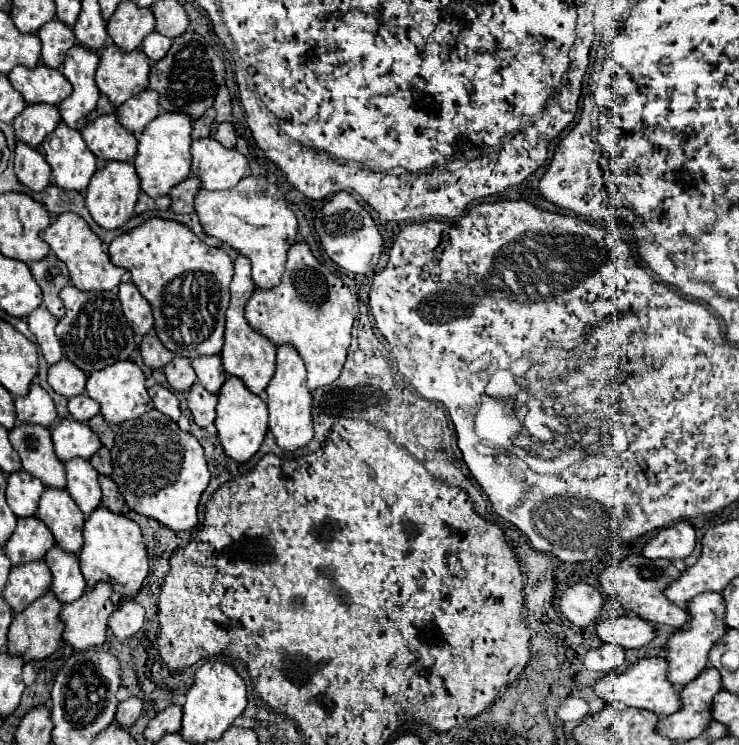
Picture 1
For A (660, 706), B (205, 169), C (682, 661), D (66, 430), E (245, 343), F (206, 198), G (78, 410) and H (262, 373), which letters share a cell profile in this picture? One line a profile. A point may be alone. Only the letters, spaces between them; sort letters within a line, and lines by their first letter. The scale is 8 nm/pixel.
A
B
C
D
E H
F
G

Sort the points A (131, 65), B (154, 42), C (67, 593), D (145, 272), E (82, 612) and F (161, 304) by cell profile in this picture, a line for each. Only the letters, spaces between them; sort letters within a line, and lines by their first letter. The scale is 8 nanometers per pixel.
A
B
C
D F
E

